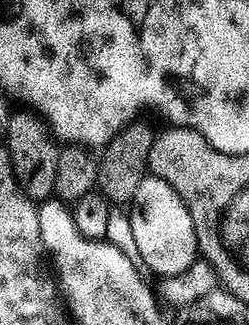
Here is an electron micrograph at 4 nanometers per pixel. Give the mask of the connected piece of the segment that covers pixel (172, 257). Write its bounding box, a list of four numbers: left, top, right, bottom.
[129,174,198,277]

